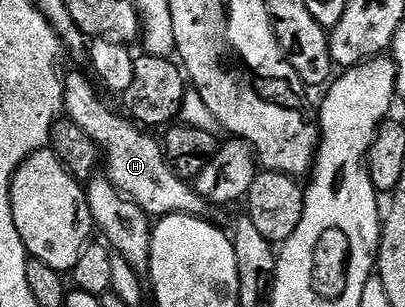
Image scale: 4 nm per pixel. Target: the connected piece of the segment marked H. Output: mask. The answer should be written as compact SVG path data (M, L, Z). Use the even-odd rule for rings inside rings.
M74 70L65 75L63 88L64 114L71 122L75 122L98 145L104 159L104 172L110 183L131 198L151 219L166 218L170 214L191 214L203 217L208 210L205 198L194 191L187 179L181 178L174 167L166 161L164 146L161 141L153 138L133 118L125 113L113 110L100 95L94 91L95 83L85 78L80 71ZM94 85L94 86L93 86ZM146 133L146 134L145 134ZM106 166L106 170L105 170Z

